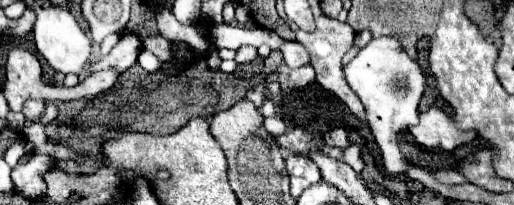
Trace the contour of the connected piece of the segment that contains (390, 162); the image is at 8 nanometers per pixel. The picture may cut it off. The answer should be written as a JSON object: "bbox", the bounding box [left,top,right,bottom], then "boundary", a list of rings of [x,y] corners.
{"bbox":[344,38,426,176],"boundary":[[[372,38],[358,56],[344,66],[344,76],[348,86],[358,94],[360,102],[366,108],[368,126],[376,138],[376,144],[382,154],[382,168],[388,176],[398,176],[408,170],[408,160],[400,154],[396,134],[410,124],[418,124],[418,102],[422,98],[426,78],[396,38]]]}

